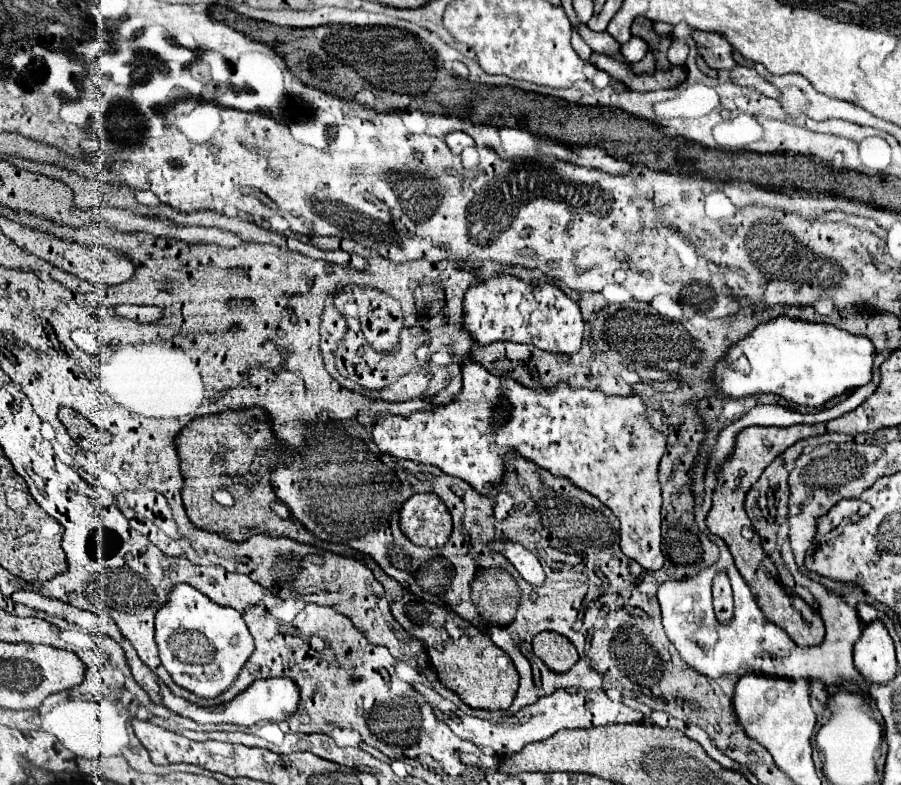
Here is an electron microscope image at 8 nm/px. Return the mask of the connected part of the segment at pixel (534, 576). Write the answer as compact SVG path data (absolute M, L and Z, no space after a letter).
M492 542L492 550L502 552L510 564L520 572L520 576L530 582L532 586L542 586L546 582L546 574L540 566L540 560L536 558L536 554L528 552L524 546L520 544L510 544L510 542Z

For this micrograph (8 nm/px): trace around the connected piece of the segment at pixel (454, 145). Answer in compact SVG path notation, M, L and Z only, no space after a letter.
M450 132L446 134L446 144L454 154L460 154L466 146L474 146L474 140L464 132Z

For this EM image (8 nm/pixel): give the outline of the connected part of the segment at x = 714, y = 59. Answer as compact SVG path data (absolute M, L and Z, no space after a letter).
M694 30L692 36L698 44L700 56L708 62L708 66L712 66L716 70L732 70L734 68L736 62L732 58L732 46L728 44L728 40L722 34Z

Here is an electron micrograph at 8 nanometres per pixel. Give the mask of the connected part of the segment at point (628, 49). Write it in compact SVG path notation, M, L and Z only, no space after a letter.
M632 36L628 42L622 44L622 54L624 54L624 58L626 58L628 62L638 62L638 60L642 60L642 58L646 56L646 52L648 52L648 44L646 44L646 40L640 38L640 36Z

